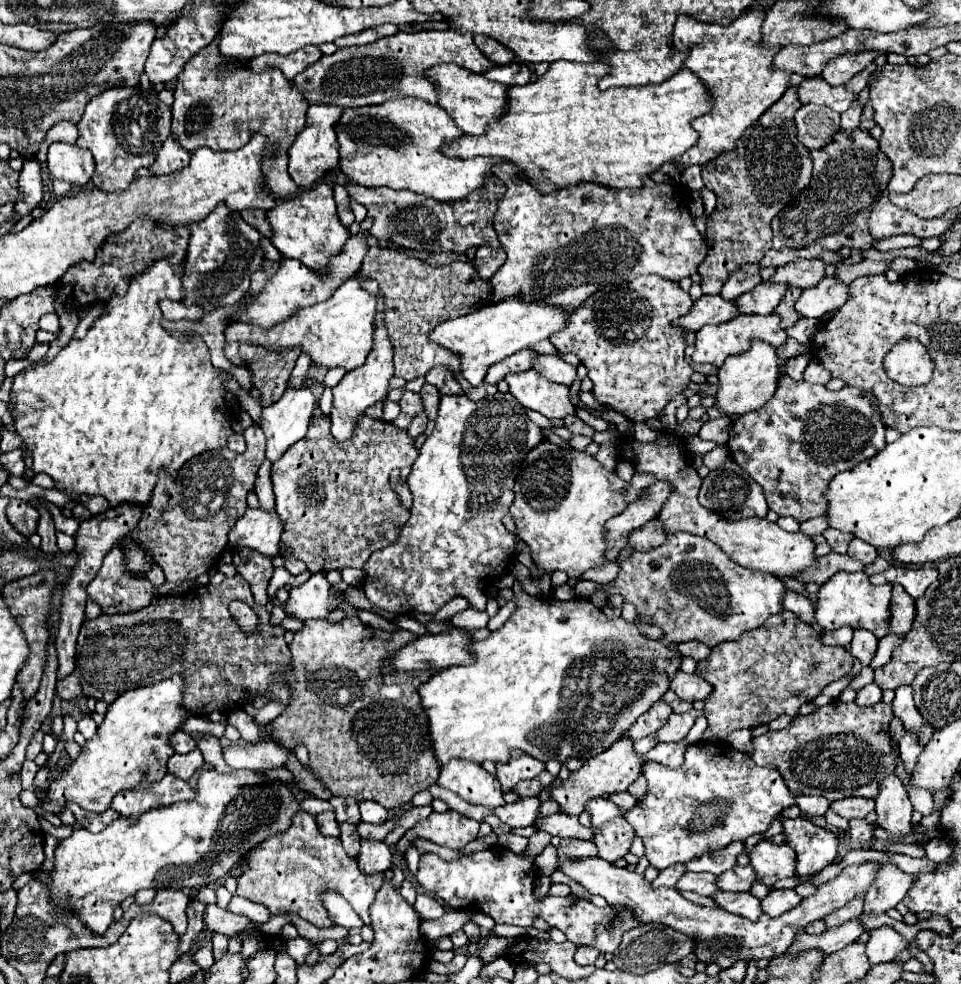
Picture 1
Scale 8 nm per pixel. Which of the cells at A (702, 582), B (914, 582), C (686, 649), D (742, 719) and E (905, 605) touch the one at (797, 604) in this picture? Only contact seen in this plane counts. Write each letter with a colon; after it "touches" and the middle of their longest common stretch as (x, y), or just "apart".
A: touches (780, 598)
B: apart
C: apart
D: touches (796, 615)
E: apart

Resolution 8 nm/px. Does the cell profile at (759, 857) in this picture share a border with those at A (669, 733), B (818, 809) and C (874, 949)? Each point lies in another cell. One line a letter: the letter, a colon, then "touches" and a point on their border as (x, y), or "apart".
A: apart
B: apart
C: apart

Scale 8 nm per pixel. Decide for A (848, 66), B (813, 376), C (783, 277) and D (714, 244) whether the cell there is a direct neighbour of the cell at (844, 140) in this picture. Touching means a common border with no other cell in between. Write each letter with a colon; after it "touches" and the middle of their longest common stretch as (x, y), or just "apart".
A: apart
B: apart
C: touches (798, 259)
D: touches (787, 204)

